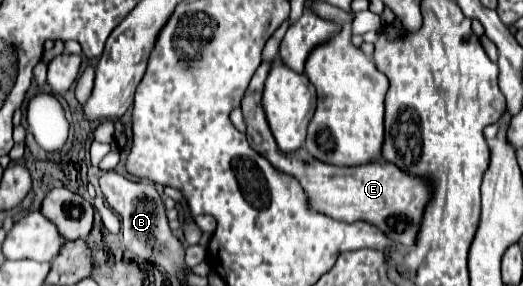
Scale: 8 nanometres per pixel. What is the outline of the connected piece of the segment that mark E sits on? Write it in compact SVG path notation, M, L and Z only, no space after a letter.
M289 18L279 26L279 30L269 38L265 50L263 50L263 60L261 66L257 68L241 110L245 116L245 124L247 124L247 140L249 144L263 154L277 170L295 176L303 190L309 196L311 208L317 212L325 212L327 216L335 218L335 220L343 220L343 222L355 222L355 220L365 220L373 226L377 226L379 230L383 230L391 240L403 244L405 248L415 248L415 238L419 234L419 226L423 222L423 210L427 208L427 202L431 202L431 194L433 194L433 184L427 178L419 178L413 174L407 174L405 170L397 168L391 162L371 162L365 166L355 166L355 168L339 168L339 166L329 166L323 164L319 160L315 160L313 156L307 154L307 150L297 150L297 152L281 152L271 128L267 126L267 116L263 114L263 106L261 106L261 96L263 96L263 82L267 80L267 74L271 72L273 66L273 58L277 58L277 50L279 44L285 36L289 28Z

